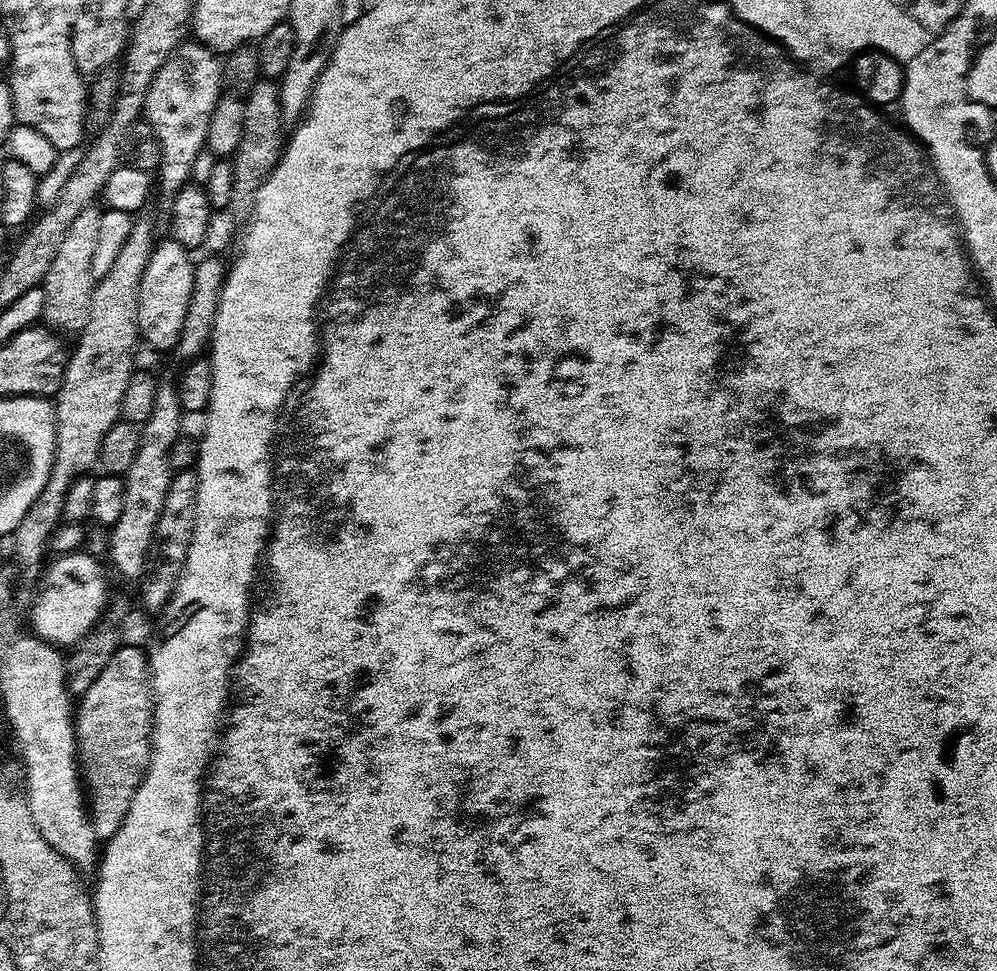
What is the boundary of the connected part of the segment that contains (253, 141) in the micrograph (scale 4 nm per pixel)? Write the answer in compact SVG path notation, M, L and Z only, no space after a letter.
M260 78L243 99L243 113L241 141L238 149L230 158L234 170L233 189L230 202L226 209L227 215L242 228L252 218L253 208L257 204L258 190L266 178L277 166L284 149L283 116L281 114L280 89L275 81Z

